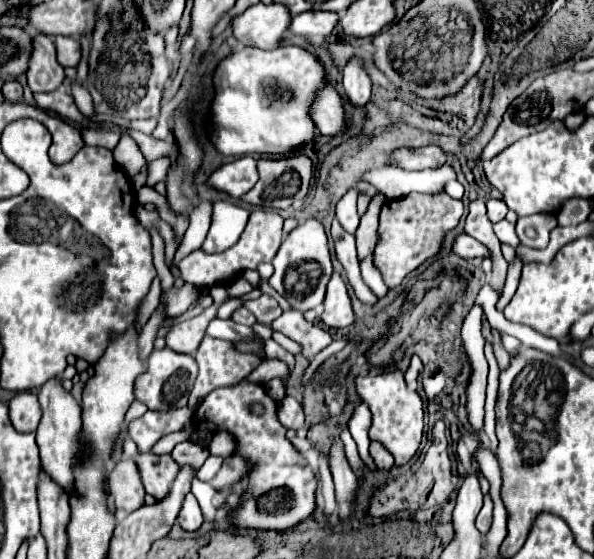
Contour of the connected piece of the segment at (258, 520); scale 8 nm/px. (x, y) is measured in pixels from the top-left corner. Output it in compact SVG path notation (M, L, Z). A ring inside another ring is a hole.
M241 382L237 386L217 388L205 396L201 406L193 414L193 428L197 432L229 432L235 438L233 454L251 462L251 468L243 476L241 490L227 488L217 492L221 506L229 496L237 496L237 506L229 508L229 520L235 528L247 530L277 530L285 532L299 522L313 516L317 508L317 478L309 460L287 440L287 428L277 418L277 402L267 394L261 384ZM261 402L265 406L263 416L253 416L249 404Z

